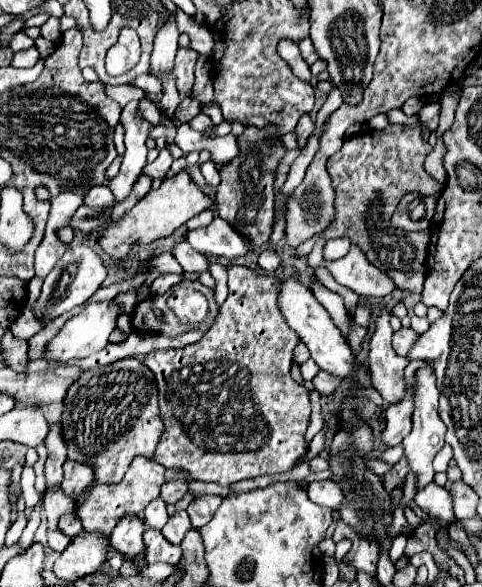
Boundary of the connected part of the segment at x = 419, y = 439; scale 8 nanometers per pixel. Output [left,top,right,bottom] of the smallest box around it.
[401,364,445,490]

